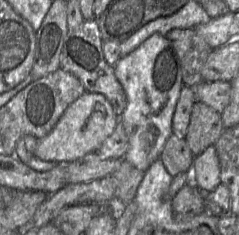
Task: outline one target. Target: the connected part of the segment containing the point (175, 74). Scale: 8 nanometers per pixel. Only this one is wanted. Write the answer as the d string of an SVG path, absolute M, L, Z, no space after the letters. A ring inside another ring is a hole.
M154 33L132 52L120 57L113 69L126 95L126 107L119 118L128 136L128 150L123 159L145 172L159 159L167 139L172 134L172 117L184 85L179 59L167 37Z

